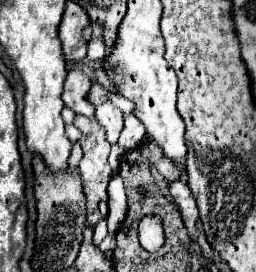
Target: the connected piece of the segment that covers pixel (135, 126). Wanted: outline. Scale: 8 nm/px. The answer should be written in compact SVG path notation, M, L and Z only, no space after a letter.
M132 113L124 115L124 127L120 134L118 145L123 153L134 149L142 140L145 127Z

